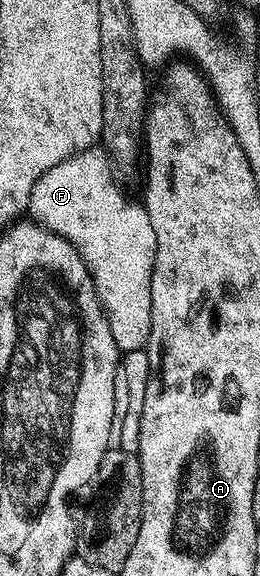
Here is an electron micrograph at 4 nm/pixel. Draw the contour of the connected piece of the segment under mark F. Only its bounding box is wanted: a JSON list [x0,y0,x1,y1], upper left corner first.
[27,145,154,454]

